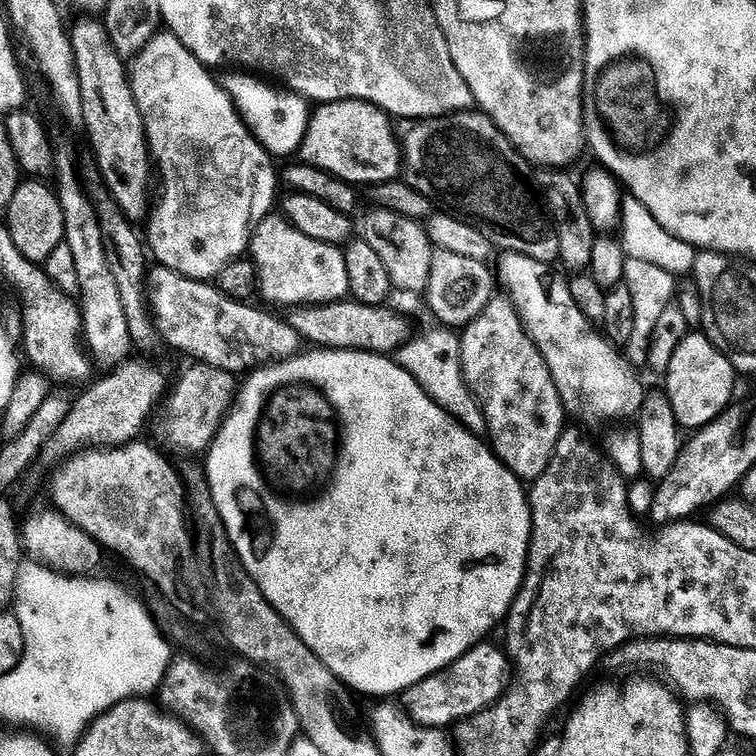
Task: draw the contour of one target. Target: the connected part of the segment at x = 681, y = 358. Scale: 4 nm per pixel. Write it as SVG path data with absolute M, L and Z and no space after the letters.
M696 330L689 331L674 350L666 375L666 393L679 427L699 430L718 419L733 403L736 379L736 367L708 341L707 336Z

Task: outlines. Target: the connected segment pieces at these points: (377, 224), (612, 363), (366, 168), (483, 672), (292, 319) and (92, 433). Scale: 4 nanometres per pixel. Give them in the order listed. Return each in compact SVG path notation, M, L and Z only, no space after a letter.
M375 206L369 209L364 216L362 239L370 244L371 249L378 254L383 265L386 266L393 289L401 288L404 292L423 293L428 286L434 251L434 245L428 238L425 225L419 220L403 217L394 210Z
M504 252L501 257L500 272L498 268L499 287L503 290L505 288L505 290L508 291L505 292L507 299L511 300L512 303L516 305L516 313L519 314L520 321L524 323L524 328L526 331L528 331L528 336L534 341L534 343L536 343L536 349L542 354L542 358L546 362L546 366L554 378L554 386L558 390L558 394L564 403L565 413L567 413L569 417L577 416L577 418L580 419L584 424L608 424L611 422L611 420L622 419L623 416L631 416L631 418L635 417L637 413L639 413L640 408L643 406L643 402L646 397L646 389L644 390L643 386L636 381L635 370L637 369L633 367L631 363L629 363L628 357L625 355L625 353L608 340L608 337L603 331L597 330L594 327L594 324L583 316L582 310L579 309L579 306L577 306L574 302L574 298L571 297L571 292L568 289L569 281L560 277L559 274L555 272L557 269L551 264L543 264L534 258L526 258L517 252Z
M335 100L333 103L320 104L317 109L309 117L307 134L298 151L303 163L358 188L393 182L401 175L402 156L399 146L394 142L393 121L388 113L365 100Z
M481 642L462 658L442 671L427 676L405 691L400 698L405 712L416 724L425 728L448 728L449 725L490 707L503 695L512 678L512 666L507 656L496 646Z
M355 300L322 305L300 305L287 311L286 319L303 341L321 348L350 349L380 355L395 353L408 339L412 329L407 320L395 314L390 306L364 305Z
M135 358L115 365L109 372L112 372L109 376L94 381L80 397L71 401L69 414L47 444L48 452L57 452L60 458L67 458L73 452L82 452L93 446L130 444L141 435L140 430L148 415L156 403L158 406L165 399L170 378L168 380L158 365L143 364Z

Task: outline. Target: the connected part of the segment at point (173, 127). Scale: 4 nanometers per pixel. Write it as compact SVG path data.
M167 30L157 31L156 35L148 45L130 60L130 79L134 98L138 102L138 110L142 114L144 129L148 135L148 150L158 169L158 180L164 185L160 188L160 201L155 201L154 207L150 212L150 219L147 221L148 236L146 232L146 244L156 255L155 263L164 265L178 275L187 276L190 279L212 282L219 277L220 271L232 260L239 260L249 251L252 243L254 226L264 221L264 217L273 211L272 203L276 200L276 186L278 188L278 168L275 168L273 157L269 156L266 149L252 137L251 130L244 124L240 117L240 111L234 106L234 102L226 94L223 83L219 79L215 80L213 73L205 68L203 62L195 56L174 33Z

